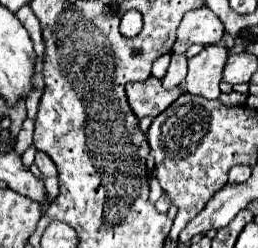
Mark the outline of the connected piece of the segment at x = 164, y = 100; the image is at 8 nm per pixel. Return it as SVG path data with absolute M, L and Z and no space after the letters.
M149 77L145 83L127 83L125 91L129 95L129 105L133 113L141 117L157 117L163 113L179 95L183 95L183 87L173 87L171 91L165 91L161 85L161 79Z

